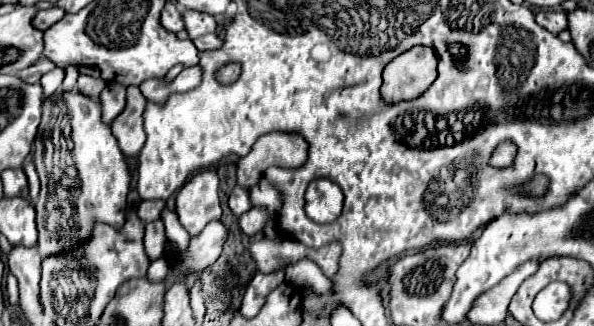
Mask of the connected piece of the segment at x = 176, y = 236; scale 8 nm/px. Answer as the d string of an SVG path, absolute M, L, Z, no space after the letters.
M164 207L162 213L160 213L160 219L164 221L164 229L166 229L166 237L168 237L168 241L172 241L180 251L184 251L186 245L188 245L190 235L186 233L186 229L182 229L182 225L180 225L176 213L170 211L168 207Z

